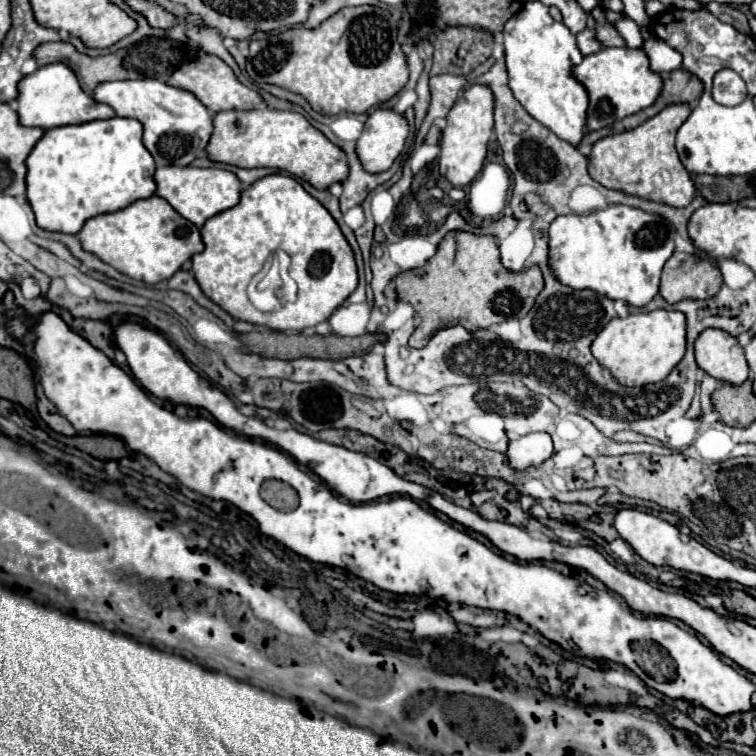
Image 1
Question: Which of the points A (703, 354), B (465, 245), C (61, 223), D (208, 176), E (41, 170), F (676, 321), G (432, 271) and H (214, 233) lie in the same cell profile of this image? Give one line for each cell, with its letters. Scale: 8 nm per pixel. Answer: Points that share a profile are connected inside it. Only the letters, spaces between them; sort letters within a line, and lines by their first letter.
A
B G
C E
D
F
H

